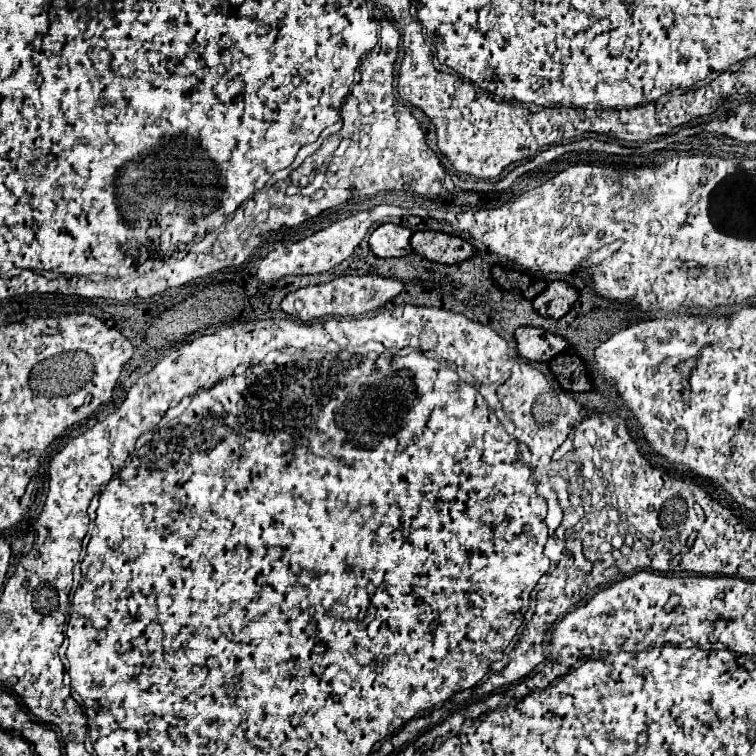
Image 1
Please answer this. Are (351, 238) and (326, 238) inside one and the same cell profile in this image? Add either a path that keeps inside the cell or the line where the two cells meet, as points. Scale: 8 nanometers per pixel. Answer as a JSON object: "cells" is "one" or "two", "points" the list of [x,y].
{"cells":"one","points":[[340,240]]}

